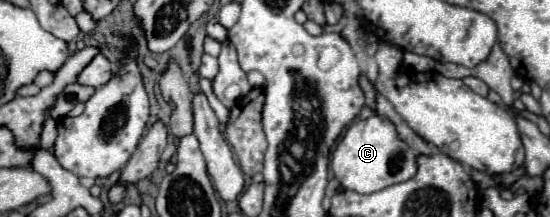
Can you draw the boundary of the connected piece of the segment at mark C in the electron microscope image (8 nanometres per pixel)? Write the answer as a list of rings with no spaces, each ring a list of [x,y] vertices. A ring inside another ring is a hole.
[[[374,114],[348,126],[344,138],[332,152],[332,172],[344,188],[358,194],[372,194],[386,186],[412,178],[412,174],[416,174],[416,158],[418,154],[406,142],[402,142],[396,126],[388,118]]]

